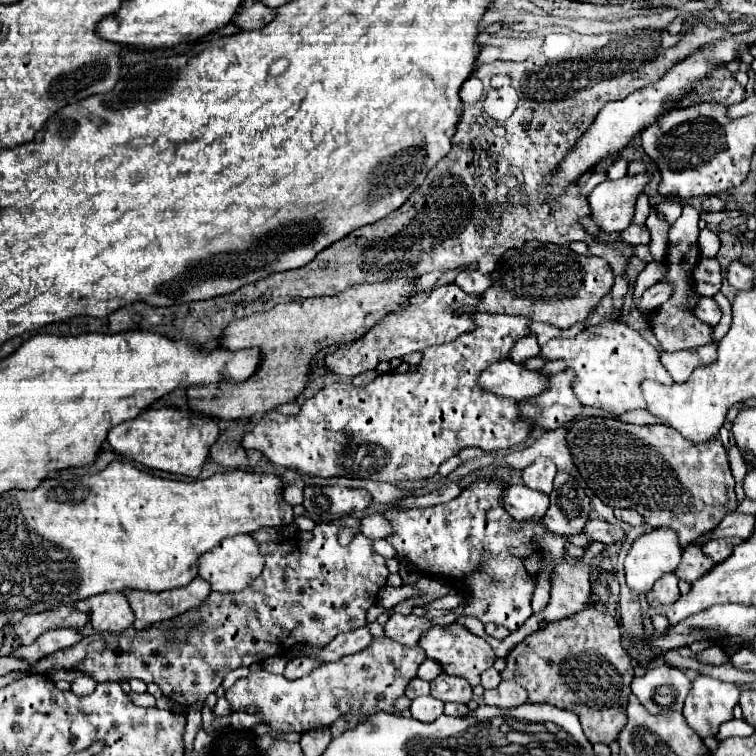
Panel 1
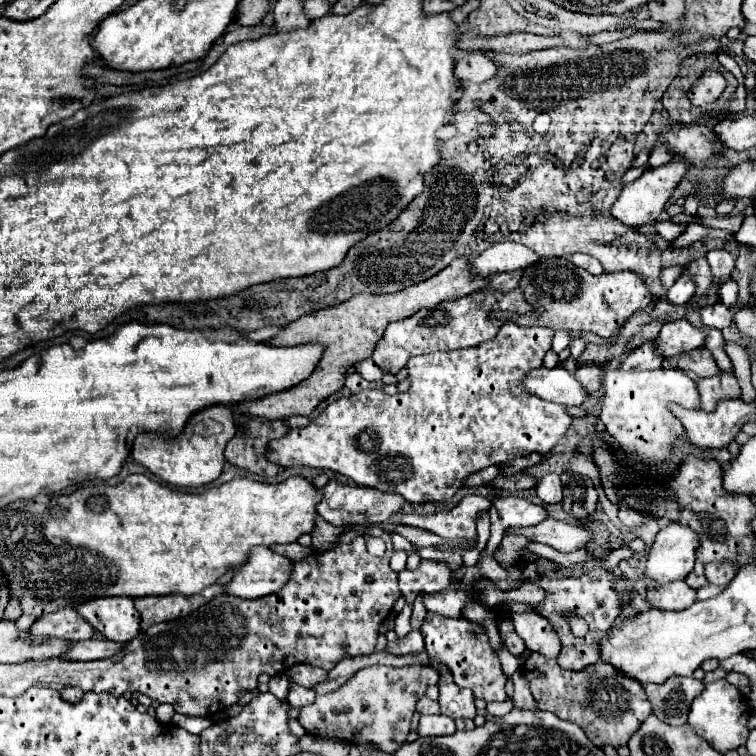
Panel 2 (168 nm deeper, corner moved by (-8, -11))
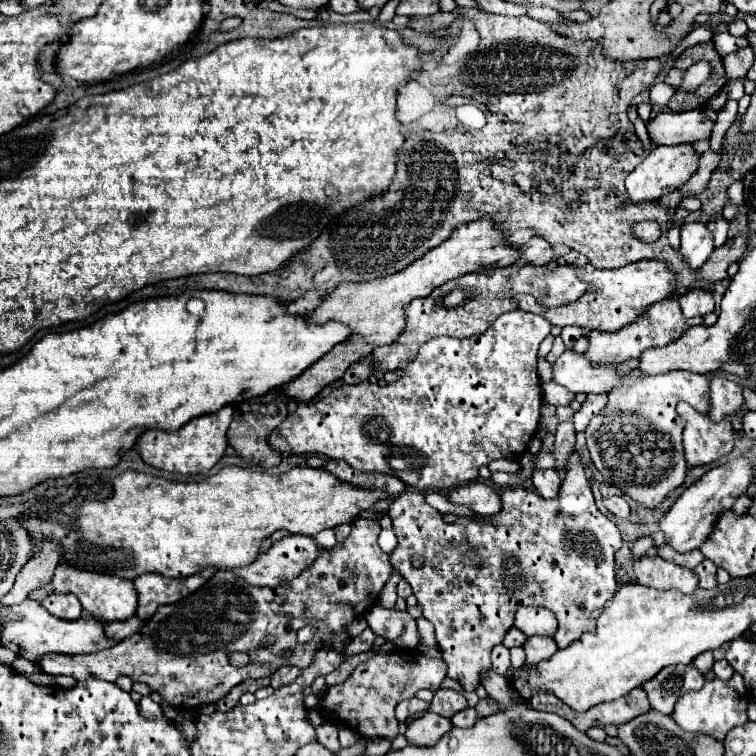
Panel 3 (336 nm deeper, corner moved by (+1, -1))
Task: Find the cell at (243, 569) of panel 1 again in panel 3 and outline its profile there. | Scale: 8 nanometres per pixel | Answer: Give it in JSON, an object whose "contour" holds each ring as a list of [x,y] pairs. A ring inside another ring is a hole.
{"contour":[[[289,534],[285,536],[281,542],[273,544],[267,552],[259,554],[257,560],[251,566],[243,566],[243,568],[235,568],[233,572],[243,578],[245,582],[253,584],[253,586],[281,586],[285,582],[291,582],[293,578],[297,578],[303,570],[307,570],[315,558],[319,558],[319,552],[323,552],[323,548],[311,538],[311,536],[301,536],[301,534]]]}

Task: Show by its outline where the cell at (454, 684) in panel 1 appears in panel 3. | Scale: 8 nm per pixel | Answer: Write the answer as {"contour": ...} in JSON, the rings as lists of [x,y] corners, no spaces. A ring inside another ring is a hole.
{"contour":[[[437,690],[431,704],[429,704],[429,712],[435,712],[439,716],[451,718],[455,712],[465,710],[467,708],[467,700],[463,698],[461,692],[455,690]]]}

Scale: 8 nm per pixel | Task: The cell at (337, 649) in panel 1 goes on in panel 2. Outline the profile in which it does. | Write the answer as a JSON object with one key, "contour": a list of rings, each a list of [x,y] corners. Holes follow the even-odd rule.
{"contour":[[[294,664],[292,668],[288,668],[288,678],[300,686],[306,686],[306,688],[312,688],[312,684],[318,684],[318,682],[324,682],[328,672],[322,670],[322,668],[314,668],[310,664]]]}

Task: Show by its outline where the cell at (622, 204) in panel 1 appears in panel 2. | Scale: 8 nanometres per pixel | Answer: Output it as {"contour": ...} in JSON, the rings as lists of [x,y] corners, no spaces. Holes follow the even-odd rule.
{"contour":[[[668,162],[664,166],[658,166],[658,168],[644,172],[638,180],[634,180],[622,188],[618,200],[610,208],[610,214],[616,220],[620,220],[622,224],[636,228],[636,230],[646,224],[652,224],[660,216],[660,212],[664,210],[664,206],[666,206],[668,198],[672,196],[676,184],[680,182],[680,178],[686,174],[686,168],[688,168],[686,162]]]}

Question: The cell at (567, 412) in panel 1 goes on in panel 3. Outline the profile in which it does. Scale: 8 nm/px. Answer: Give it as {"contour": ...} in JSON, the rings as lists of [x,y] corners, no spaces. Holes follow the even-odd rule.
{"contour":[[[663,300],[657,306],[651,306],[647,312],[647,318],[639,318],[631,326],[625,326],[617,332],[589,332],[589,350],[585,352],[587,358],[595,364],[609,364],[609,362],[625,362],[629,358],[637,358],[645,348],[651,346],[665,346],[681,336],[683,330],[689,326],[701,324],[701,318],[685,318],[681,312],[681,306],[677,300]]]}

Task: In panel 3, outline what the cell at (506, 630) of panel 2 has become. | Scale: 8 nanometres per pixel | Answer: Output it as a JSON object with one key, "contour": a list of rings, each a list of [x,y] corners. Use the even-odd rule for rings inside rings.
{"contour":[[[515,626],[507,632],[507,636],[505,636],[505,640],[503,640],[503,646],[507,646],[507,648],[513,648],[513,646],[523,646],[523,642],[527,640],[527,636],[521,632],[521,630],[517,630]]]}

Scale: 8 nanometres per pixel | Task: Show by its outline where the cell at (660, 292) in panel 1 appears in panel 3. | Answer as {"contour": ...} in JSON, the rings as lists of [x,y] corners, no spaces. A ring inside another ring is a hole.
{"contour":[[[691,222],[681,226],[681,254],[691,268],[701,268],[713,248],[713,234],[707,224]]]}

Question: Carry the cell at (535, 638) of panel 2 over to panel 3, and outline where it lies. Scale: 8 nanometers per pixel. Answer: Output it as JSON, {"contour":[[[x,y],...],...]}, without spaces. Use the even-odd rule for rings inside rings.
{"contour":[[[519,608],[515,626],[527,636],[553,636],[557,632],[557,620],[547,608]]]}

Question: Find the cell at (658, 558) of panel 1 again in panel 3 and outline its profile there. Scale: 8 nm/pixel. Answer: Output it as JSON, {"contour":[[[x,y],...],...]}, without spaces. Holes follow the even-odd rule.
{"contour":[[[737,458],[725,466],[719,466],[715,470],[709,470],[703,478],[699,478],[695,484],[685,488],[685,492],[679,496],[679,500],[673,504],[673,508],[661,518],[661,530],[669,538],[669,546],[673,546],[677,552],[689,552],[693,548],[699,548],[715,528],[715,522],[719,520],[719,514],[727,512],[735,498],[743,494],[753,480],[753,466],[747,458]]]}

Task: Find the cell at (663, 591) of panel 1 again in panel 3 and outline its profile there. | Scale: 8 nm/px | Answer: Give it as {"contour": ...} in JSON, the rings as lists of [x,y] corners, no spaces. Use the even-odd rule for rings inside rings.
{"contour":[[[643,556],[635,562],[635,576],[637,582],[659,588],[659,590],[669,590],[677,588],[683,594],[691,594],[697,588],[697,574],[693,570],[687,570],[683,566],[675,566],[673,562],[667,562],[659,556]]]}

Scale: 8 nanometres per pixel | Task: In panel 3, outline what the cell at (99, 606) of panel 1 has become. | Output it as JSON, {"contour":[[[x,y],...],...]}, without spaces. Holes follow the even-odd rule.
{"contour":[[[61,560],[55,576],[51,580],[53,584],[53,592],[71,592],[79,598],[81,606],[95,618],[103,620],[103,622],[113,622],[113,620],[127,620],[135,614],[137,610],[137,590],[133,586],[133,582],[127,582],[123,578],[115,578],[113,574],[95,574],[89,570],[79,570],[75,566],[71,566],[67,560]]]}

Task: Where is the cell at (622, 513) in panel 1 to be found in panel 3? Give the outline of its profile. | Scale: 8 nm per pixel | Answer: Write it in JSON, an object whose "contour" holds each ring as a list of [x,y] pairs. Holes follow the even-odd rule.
{"contour":[[[611,496],[611,498],[605,498],[603,502],[605,502],[607,510],[613,516],[617,516],[617,518],[627,518],[629,516],[629,504],[627,504],[627,500],[623,496]]]}

